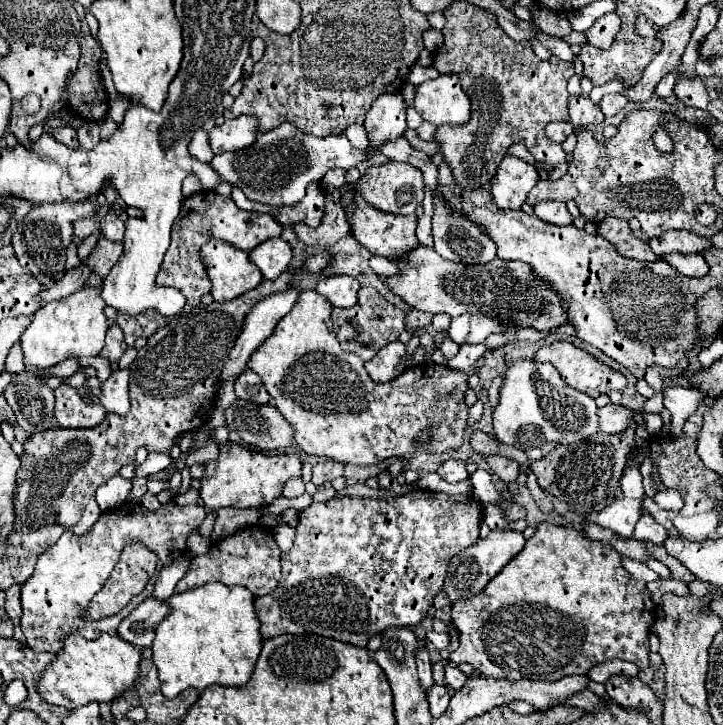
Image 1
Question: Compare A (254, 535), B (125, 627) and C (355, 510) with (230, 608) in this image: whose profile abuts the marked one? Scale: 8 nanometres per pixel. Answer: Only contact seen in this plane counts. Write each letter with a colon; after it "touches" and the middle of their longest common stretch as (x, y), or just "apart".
A: touches (219, 582)
B: touches (161, 621)
C: touches (258, 619)

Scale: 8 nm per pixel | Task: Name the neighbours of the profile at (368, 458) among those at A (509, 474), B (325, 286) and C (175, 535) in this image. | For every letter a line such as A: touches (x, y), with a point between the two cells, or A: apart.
A: apart
B: touches (324, 297)
C: apart

